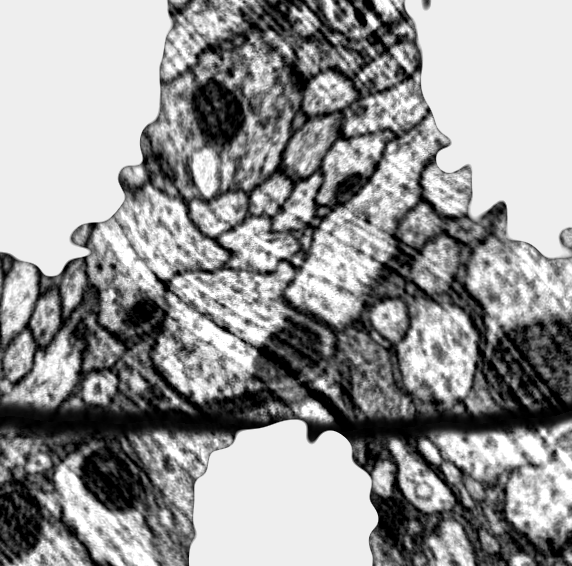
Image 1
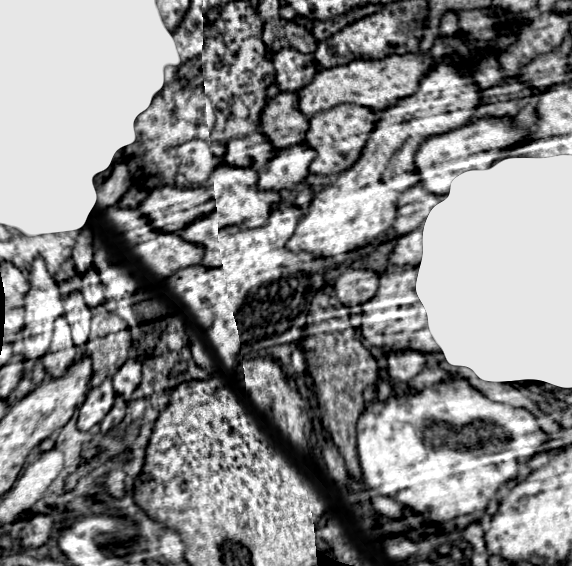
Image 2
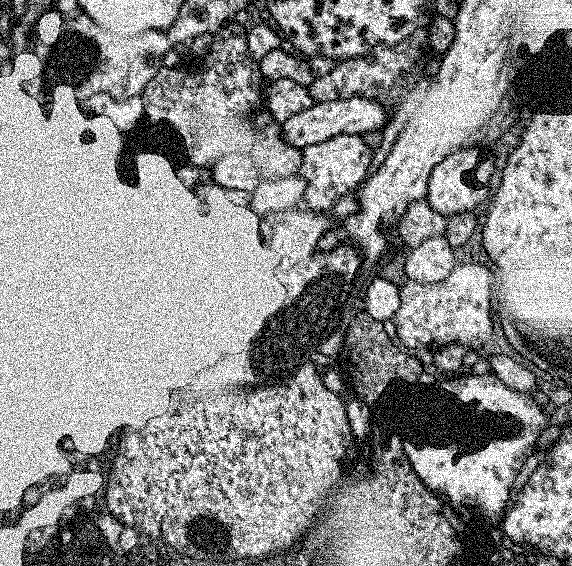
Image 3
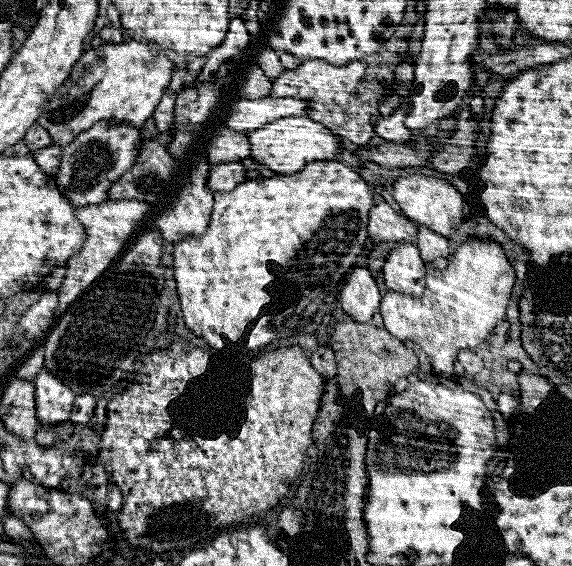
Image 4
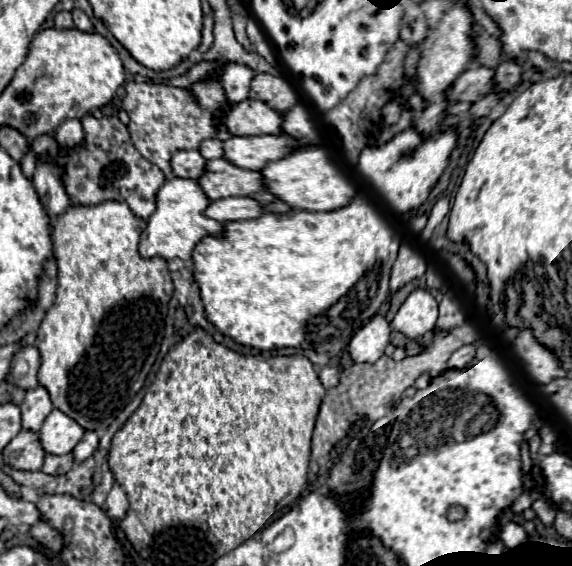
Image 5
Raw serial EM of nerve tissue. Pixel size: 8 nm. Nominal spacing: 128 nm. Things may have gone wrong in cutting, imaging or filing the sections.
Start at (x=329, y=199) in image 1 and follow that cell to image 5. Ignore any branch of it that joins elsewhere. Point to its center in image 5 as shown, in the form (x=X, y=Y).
(x=319, y=181)

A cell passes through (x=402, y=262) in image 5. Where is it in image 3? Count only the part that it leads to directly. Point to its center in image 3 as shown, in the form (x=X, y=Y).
(x=419, y=224)

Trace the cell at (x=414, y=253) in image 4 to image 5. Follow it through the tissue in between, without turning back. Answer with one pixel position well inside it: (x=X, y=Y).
(x=417, y=315)

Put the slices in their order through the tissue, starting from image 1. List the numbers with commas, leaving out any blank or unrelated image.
1, 2, 3, 4, 5

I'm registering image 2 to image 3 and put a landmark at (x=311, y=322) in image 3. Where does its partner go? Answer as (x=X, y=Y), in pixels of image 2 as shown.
(x=300, y=289)

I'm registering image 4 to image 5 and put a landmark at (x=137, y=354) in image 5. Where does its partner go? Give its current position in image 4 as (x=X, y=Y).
(x=124, y=338)

